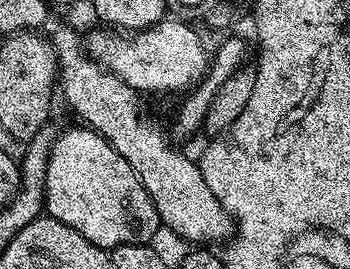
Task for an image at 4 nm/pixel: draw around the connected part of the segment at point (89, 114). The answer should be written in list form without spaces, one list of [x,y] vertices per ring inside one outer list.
[[[66,25],[60,26],[55,31],[54,37],[52,36],[52,44],[54,52],[57,54],[60,70],[61,96],[62,93],[66,96],[71,111],[82,120],[79,122],[85,123],[95,133],[100,134],[126,160],[128,167],[132,167],[132,171],[136,171],[144,191],[148,191],[148,195],[156,207],[159,222],[165,228],[167,225],[176,236],[183,237],[186,241],[194,241],[190,243],[198,247],[213,246],[213,241],[223,240],[222,242],[225,242],[235,232],[234,218],[228,215],[228,211],[216,199],[216,195],[212,195],[212,187],[208,187],[208,183],[204,183],[202,168],[198,166],[197,160],[193,156],[185,157],[178,150],[181,148],[172,143],[167,130],[166,133],[162,130],[161,123],[150,118],[149,111],[142,106],[142,101],[138,98],[141,97],[139,90],[133,89],[122,77],[117,77],[115,73],[107,71],[93,57],[87,55],[84,52],[83,38],[80,33],[78,37],[76,30],[69,29]]]

